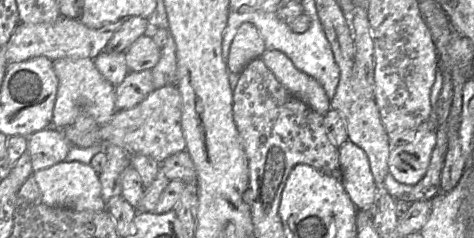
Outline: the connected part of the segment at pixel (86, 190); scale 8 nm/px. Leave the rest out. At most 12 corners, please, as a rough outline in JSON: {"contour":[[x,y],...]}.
{"contour":[[64,160],[34,171],[43,202],[106,210],[99,174]]}

